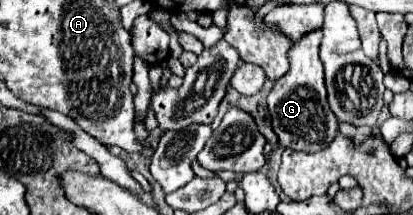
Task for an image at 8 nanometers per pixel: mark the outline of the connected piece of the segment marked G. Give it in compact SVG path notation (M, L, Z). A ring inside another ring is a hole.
M321 29L307 33L289 51L291 69L275 81L271 93L267 95L267 105L271 113L271 125L279 137L279 145L285 149L295 149L303 153L315 153L331 145L339 131L339 121L327 105L327 93L323 83L323 65L319 61L319 45L323 33Z

